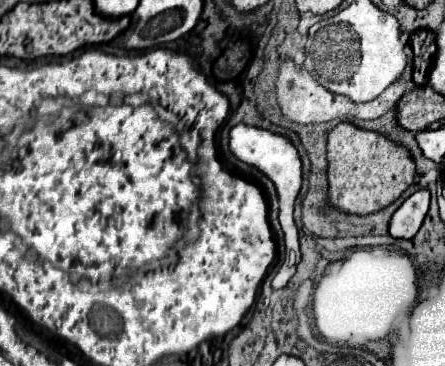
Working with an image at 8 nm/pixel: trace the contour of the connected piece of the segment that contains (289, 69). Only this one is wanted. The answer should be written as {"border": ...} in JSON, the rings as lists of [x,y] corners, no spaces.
{"border":[[[287,58],[287,60],[281,62],[279,72],[277,72],[275,94],[277,94],[277,104],[281,108],[281,116],[285,120],[301,124],[301,126],[311,126],[311,124],[323,124],[323,122],[329,122],[329,120],[335,120],[335,118],[347,118],[347,116],[353,116],[353,118],[359,118],[359,120],[379,118],[379,116],[383,116],[385,112],[389,112],[397,106],[397,102],[405,94],[405,86],[403,86],[403,82],[397,80],[393,86],[389,86],[375,100],[365,102],[365,104],[355,104],[353,100],[349,100],[345,96],[337,96],[337,94],[331,94],[329,90],[321,88],[321,84],[317,84],[309,72],[299,70],[295,66],[295,62]]]}

